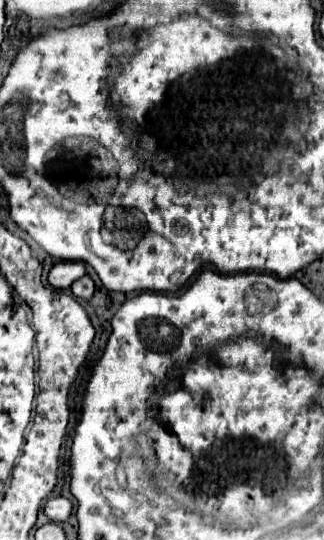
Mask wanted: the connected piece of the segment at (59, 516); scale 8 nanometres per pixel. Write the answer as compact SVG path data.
M64 497L48 499L44 505L44 513L50 521L66 521L70 517L70 511L72 511L72 503Z

